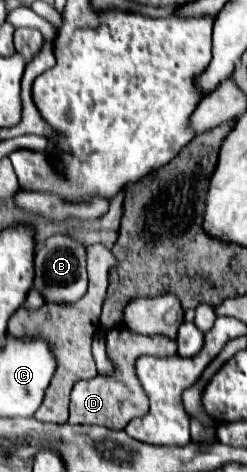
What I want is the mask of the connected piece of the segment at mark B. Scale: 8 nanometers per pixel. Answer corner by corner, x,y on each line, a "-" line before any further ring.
52,236
34,256
34,288
50,304
74,304
86,294
86,248
74,242
70,236

